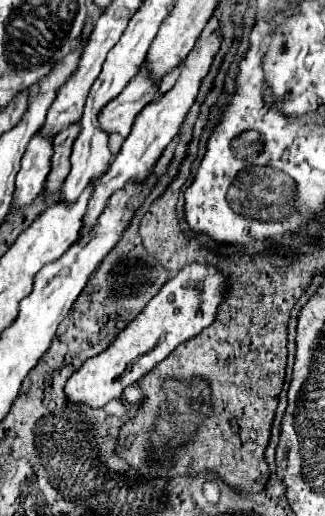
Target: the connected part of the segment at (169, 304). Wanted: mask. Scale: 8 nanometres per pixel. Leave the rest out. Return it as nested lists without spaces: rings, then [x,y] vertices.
[[[189,264],[175,278],[167,280],[165,286],[153,296],[143,312],[127,324],[105,352],[85,360],[85,364],[73,372],[65,384],[65,396],[69,402],[89,404],[91,408],[103,408],[117,400],[123,390],[135,384],[155,364],[169,356],[177,344],[197,336],[207,328],[217,314],[217,306],[223,296],[223,276],[211,266]]]

